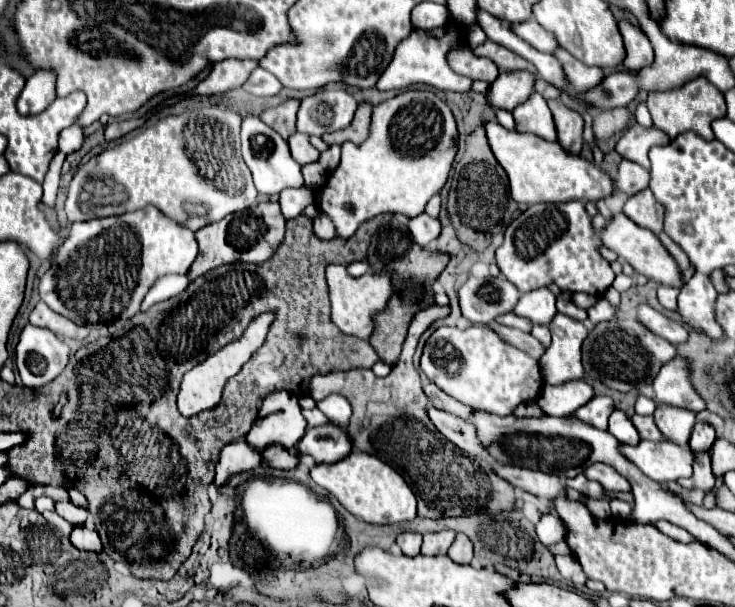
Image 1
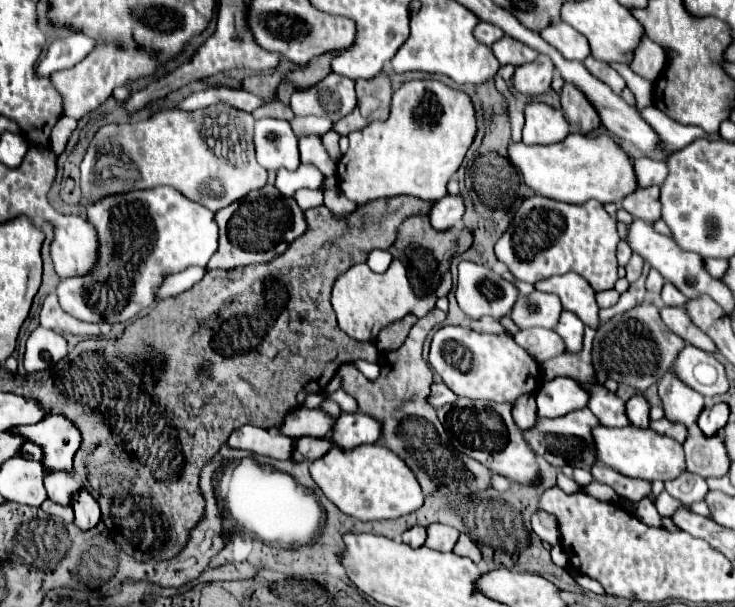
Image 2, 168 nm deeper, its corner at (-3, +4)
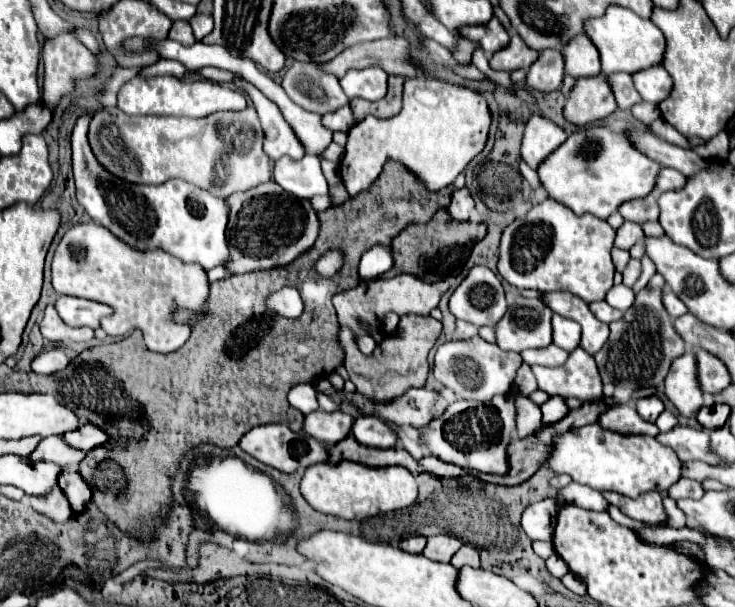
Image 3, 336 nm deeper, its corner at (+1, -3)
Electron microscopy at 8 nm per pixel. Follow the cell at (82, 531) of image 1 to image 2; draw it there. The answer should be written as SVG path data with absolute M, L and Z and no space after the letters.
M81 489L75 497L73 497L73 511L75 511L75 525L81 531L89 531L93 529L99 521L101 521L101 513L99 513L99 505L97 501L85 491Z

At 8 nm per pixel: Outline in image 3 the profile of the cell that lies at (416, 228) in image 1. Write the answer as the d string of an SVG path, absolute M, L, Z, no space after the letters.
M461 188L461 190L453 192L453 200L451 200L447 210L453 216L453 220L469 220L473 208L475 208L475 202L473 202L469 190Z

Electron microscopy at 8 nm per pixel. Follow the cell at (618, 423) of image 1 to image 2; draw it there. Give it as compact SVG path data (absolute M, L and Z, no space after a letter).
M635 395L627 401L625 413L627 413L631 425L637 425L641 429L649 427L649 403L641 395Z

